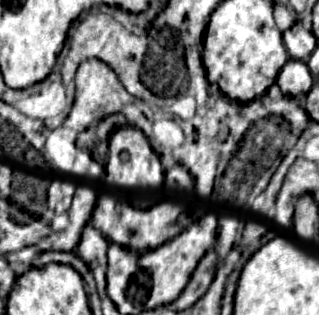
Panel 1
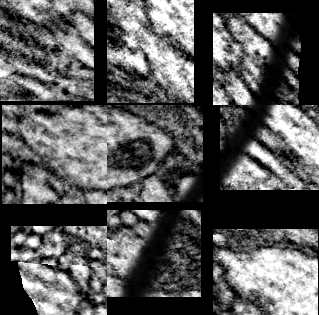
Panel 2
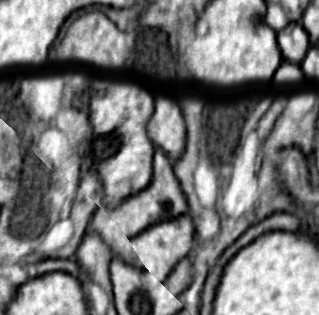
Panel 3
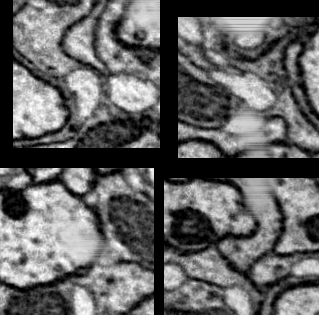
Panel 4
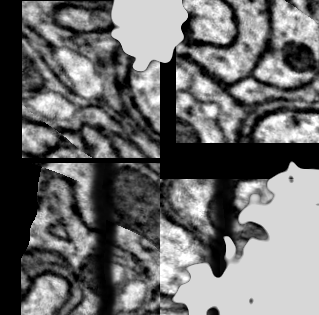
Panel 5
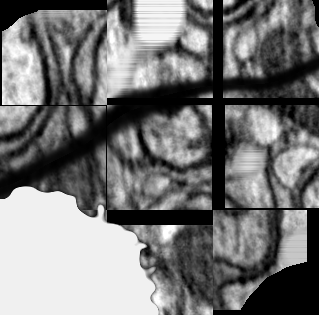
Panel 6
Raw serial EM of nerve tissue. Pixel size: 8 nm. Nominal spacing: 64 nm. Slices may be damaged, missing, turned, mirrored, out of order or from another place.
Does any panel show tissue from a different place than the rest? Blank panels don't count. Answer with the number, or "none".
2

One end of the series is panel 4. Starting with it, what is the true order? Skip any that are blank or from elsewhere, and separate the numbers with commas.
4, 3, 6, 1, 5

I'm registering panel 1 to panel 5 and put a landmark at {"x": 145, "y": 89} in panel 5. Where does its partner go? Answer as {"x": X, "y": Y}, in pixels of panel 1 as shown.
{"x": 272, "y": 255}

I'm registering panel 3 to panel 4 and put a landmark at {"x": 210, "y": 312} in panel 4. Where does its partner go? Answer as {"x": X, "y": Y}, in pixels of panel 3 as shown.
{"x": 43, "y": 214}

